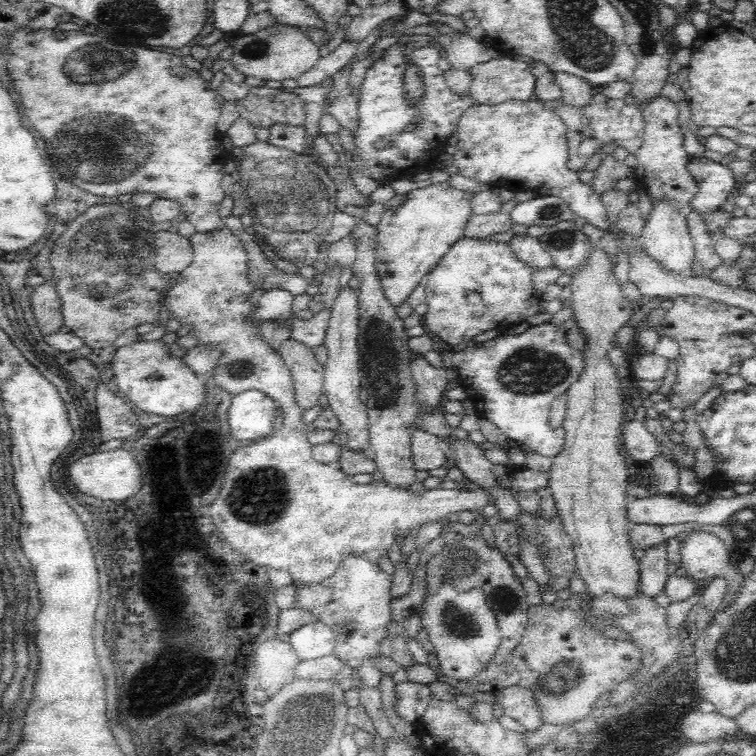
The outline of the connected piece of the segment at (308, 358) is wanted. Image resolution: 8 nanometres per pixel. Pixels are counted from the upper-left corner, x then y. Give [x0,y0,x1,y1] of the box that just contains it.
[278,339,325,411]

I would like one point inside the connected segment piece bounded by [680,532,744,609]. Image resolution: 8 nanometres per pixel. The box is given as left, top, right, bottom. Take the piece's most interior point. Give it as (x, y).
(703, 556)

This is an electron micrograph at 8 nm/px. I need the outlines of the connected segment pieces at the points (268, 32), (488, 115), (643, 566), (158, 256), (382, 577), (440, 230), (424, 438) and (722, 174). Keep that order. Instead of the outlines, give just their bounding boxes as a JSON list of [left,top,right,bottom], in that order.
[[230,23,323,82],[451,100,608,232],[638,542,668,600],[154,230,194,274],[294,556,392,686],[374,182,472,310],[413,428,450,470],[688,157,738,214]]

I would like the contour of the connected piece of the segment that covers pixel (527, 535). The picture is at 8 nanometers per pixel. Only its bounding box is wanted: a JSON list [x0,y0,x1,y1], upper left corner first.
[492,509,579,594]

